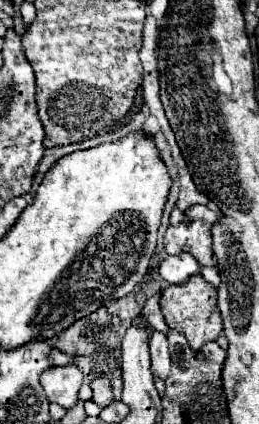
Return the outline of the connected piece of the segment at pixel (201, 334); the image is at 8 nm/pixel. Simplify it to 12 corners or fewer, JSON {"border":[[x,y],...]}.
{"border":[[201,275],[165,287],[169,329],[193,349],[223,331],[217,289]]}

